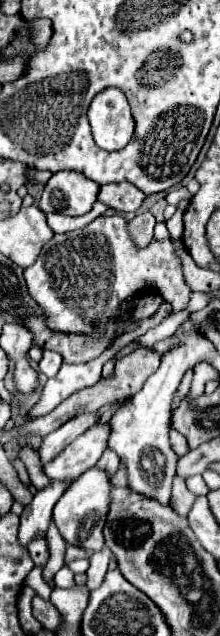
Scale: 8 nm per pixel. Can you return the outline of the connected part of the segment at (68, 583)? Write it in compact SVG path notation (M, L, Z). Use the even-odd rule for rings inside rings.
M62 567L56 575L54 575L54 583L56 587L74 587L74 573L68 567Z

